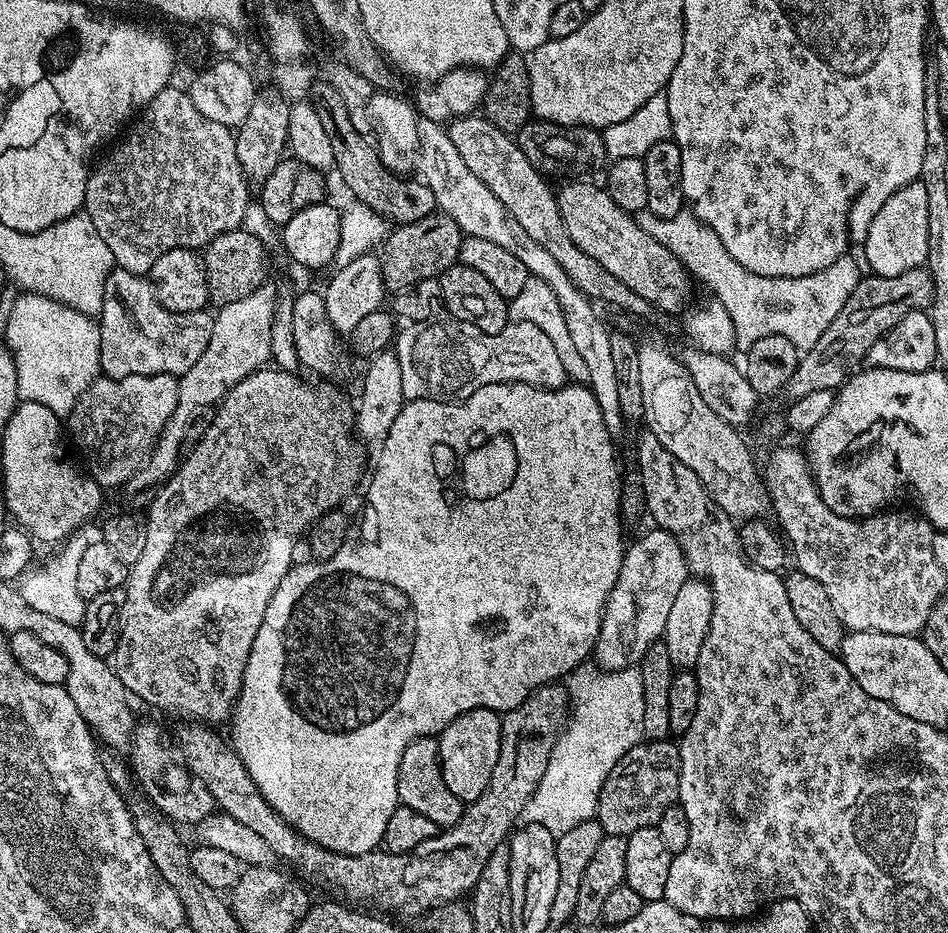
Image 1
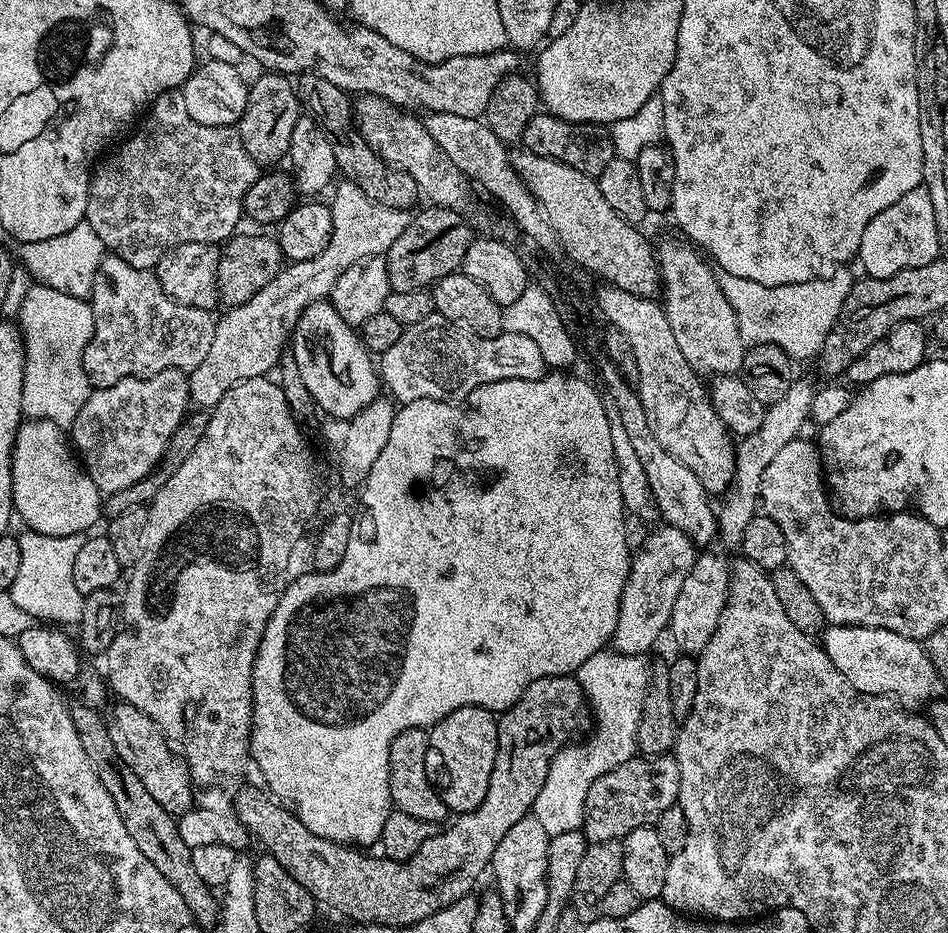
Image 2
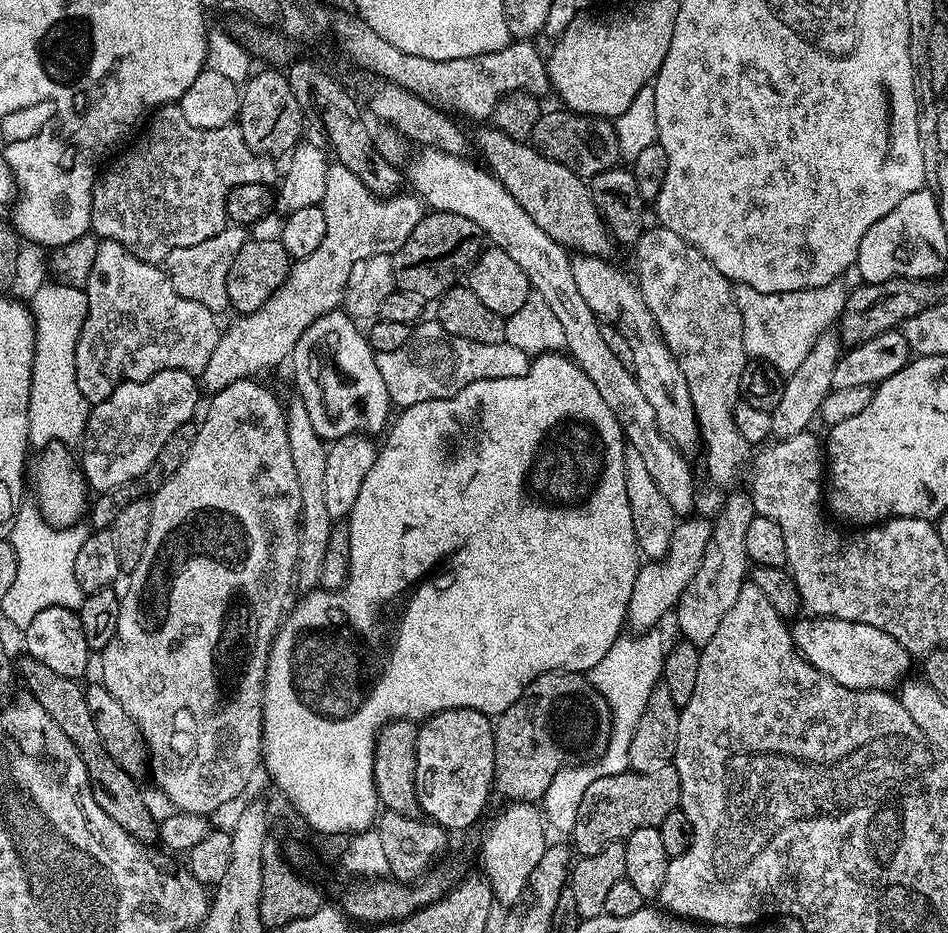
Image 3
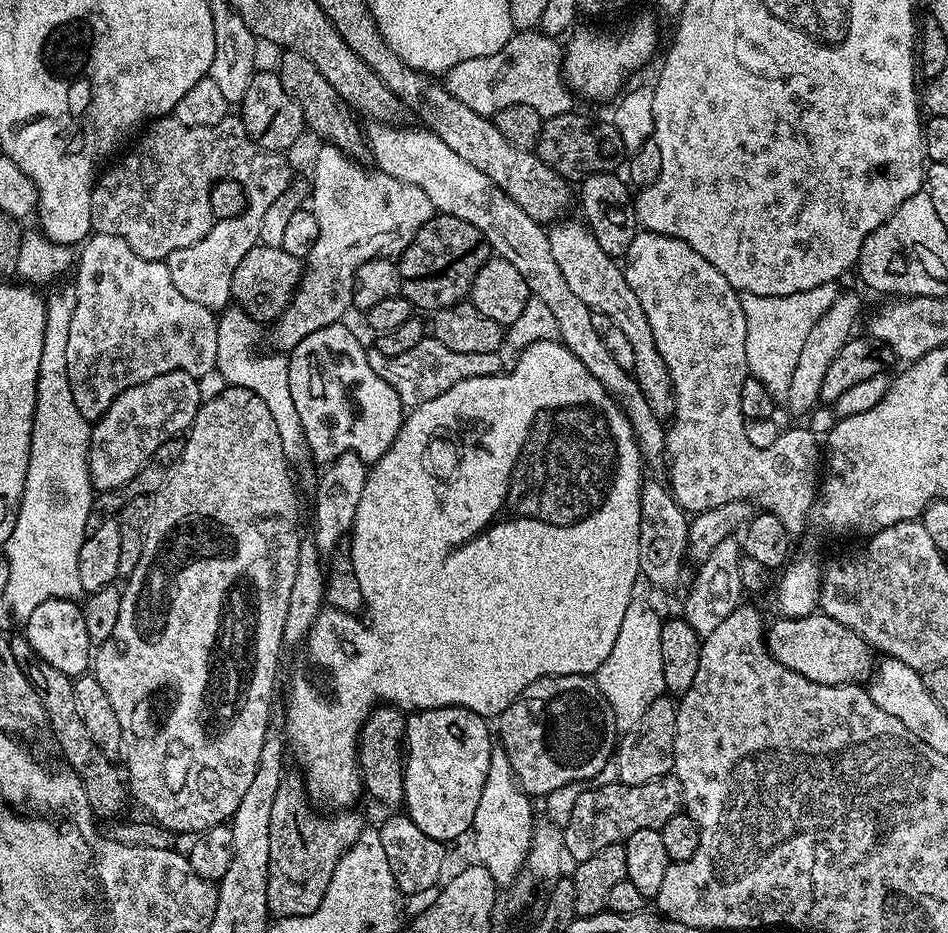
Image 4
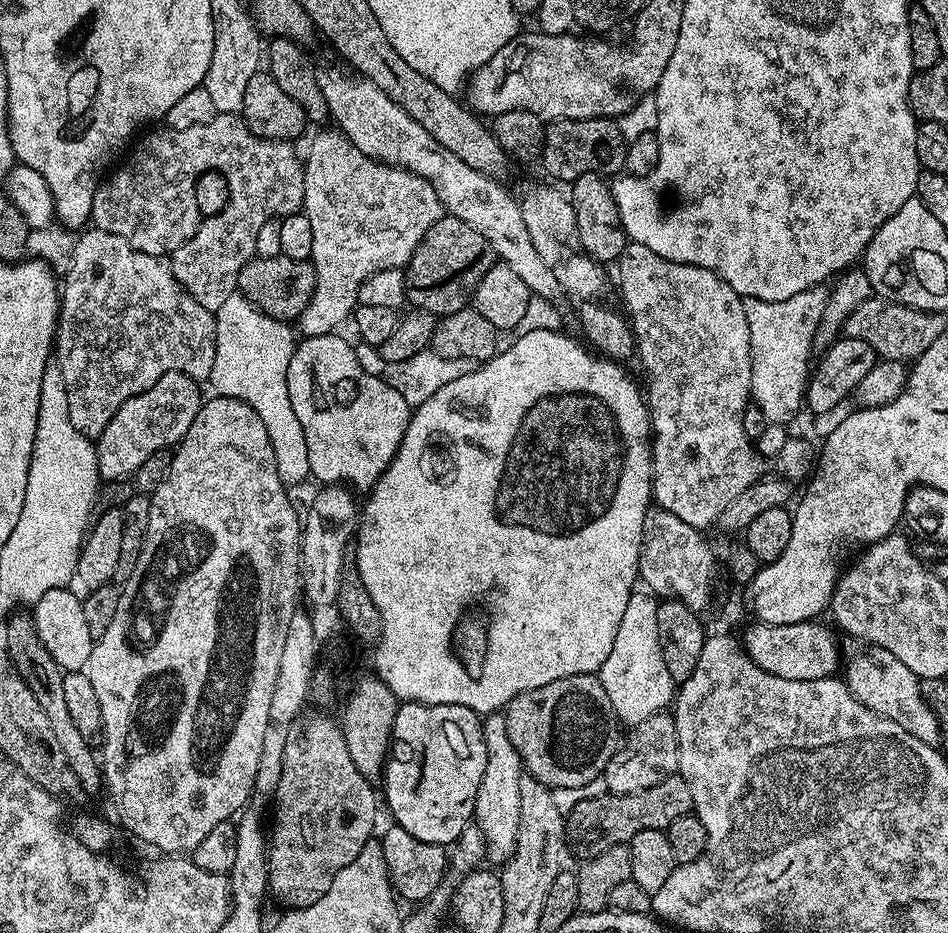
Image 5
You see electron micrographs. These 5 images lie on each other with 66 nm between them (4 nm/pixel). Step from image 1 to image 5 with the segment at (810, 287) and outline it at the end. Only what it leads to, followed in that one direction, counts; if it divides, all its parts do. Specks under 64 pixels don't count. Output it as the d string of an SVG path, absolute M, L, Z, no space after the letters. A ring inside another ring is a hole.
M817 286L782 302L744 300L752 359L750 400L769 424L787 425L788 419L804 404L804 385L810 374L808 358L814 350L816 327L826 310L828 293L827 287Z

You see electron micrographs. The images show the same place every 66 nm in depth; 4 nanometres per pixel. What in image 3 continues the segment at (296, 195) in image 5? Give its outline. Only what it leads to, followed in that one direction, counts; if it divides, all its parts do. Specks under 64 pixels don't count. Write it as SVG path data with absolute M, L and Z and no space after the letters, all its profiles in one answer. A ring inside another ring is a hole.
M227 226L214 238L194 246L182 246L171 250L165 257L162 267L167 272L174 290L182 294L182 298L190 298L190 302L198 302L198 306L206 306L206 310L220 314L223 308L229 307L226 294L226 278L230 274L230 266L238 250L242 250L246 239L245 229L240 226Z

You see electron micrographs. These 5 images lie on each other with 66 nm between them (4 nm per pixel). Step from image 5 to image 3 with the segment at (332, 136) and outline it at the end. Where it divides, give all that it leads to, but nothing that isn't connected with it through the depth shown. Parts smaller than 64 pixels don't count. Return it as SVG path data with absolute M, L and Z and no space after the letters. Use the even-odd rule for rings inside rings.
M335 162L329 163L326 174L326 190L324 198L320 201L320 209L326 214L326 238L322 238L322 246L314 250L306 258L295 261L288 269L288 276L282 282L280 289L262 306L258 306L256 312L245 312L237 315L236 321L229 328L225 327L220 334L218 346L214 346L214 354L210 354L210 362L206 362L203 372L199 373L198 380L203 391L208 394L221 392L230 382L247 380L259 377L263 368L276 368L283 360L287 361L292 355L298 338L322 314L335 312L344 303L344 287L346 278L350 278L350 269L354 262L362 258L370 258L370 254L379 252L393 253L410 238L410 230L418 226L418 222L426 215L425 205L419 196L415 194L393 194L390 196L377 196L366 186L362 186L362 178L350 174L346 166Z

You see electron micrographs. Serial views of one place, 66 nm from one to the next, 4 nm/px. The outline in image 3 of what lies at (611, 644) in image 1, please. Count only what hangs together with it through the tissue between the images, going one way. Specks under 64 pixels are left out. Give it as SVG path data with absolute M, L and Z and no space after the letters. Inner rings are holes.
M692 518L681 519L673 530L666 558L641 563L638 574L634 578L634 590L630 594L628 603L626 624L633 633L643 634L655 629L656 623L667 612L669 615L670 610L675 609L680 601L682 590L686 590L690 578L694 578L695 572L698 571L698 566L702 566L702 554L706 554L706 542L710 542L712 524L709 521L688 519Z

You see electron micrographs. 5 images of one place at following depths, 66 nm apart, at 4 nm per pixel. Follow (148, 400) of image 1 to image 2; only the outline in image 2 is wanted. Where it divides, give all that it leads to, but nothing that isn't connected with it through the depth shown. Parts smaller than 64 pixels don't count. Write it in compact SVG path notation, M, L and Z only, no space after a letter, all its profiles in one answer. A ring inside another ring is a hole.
M171 368L153 376L131 376L114 382L114 386L89 391L82 410L78 410L70 425L70 444L100 493L127 493L128 488L146 479L163 461L174 430L178 430L189 412L185 369Z

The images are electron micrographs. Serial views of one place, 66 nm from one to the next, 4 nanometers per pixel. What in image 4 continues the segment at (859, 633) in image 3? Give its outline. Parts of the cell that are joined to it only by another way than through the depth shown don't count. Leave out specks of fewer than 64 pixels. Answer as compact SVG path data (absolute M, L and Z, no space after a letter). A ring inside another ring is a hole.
M823 614L776 618L766 628L766 647L779 664L819 684L860 684L874 671L874 649L854 630Z

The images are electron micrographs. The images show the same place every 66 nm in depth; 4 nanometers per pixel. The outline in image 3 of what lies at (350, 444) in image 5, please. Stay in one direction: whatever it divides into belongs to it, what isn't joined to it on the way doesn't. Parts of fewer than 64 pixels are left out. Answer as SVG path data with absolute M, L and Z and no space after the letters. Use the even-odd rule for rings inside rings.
M337 310L335 312L327 312L326 314L322 314L322 318L318 318L314 322L310 322L310 326L306 326L306 330L302 334L302 338L298 338L298 342L294 346L294 350L292 351L292 355L290 357L291 363L296 363L296 389L294 389L295 395L301 396L302 402L306 402L306 414L312 415L312 421L314 422L314 430L318 430L318 434L325 438L339 438L342 436L354 436L357 435L361 430L368 430L364 428L380 428L384 430L389 427L390 420L389 417L384 417L384 412L393 411L394 405L392 403L392 399L390 398L390 394L385 392L384 383L382 382L382 374L378 374L376 372L376 353L372 351L372 347L368 345L367 335L362 331L361 325L357 323L357 321L353 320L351 316L348 315L347 312L343 310Z

